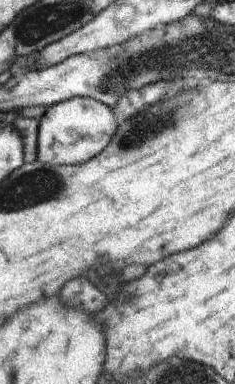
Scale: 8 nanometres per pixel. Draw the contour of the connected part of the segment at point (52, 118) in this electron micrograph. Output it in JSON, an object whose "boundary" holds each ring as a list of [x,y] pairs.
{"boundary":[[[75,97],[50,106],[38,125],[38,149],[36,160],[41,164],[83,164],[95,158],[111,142],[117,132],[117,120],[106,104],[89,97]]]}

